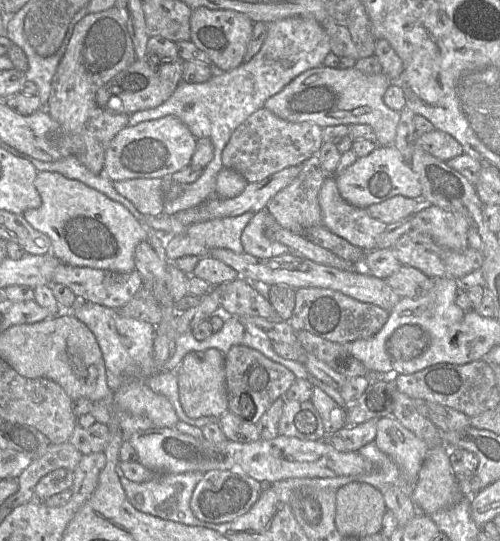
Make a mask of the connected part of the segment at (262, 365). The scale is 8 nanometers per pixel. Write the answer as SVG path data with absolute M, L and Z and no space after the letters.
M234 345L224 356L227 408L241 420L256 424L264 412L278 398L283 398L296 379L280 363L274 362L256 349Z

